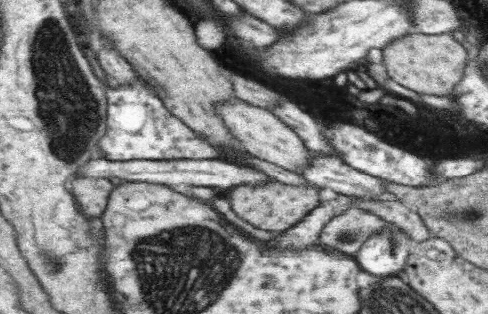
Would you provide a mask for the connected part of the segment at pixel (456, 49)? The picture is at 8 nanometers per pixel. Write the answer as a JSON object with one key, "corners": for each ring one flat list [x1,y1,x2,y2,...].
{"corners":[[413,32,397,38,387,47,381,48,382,63,387,76,403,88,409,88,417,94,431,94,431,96,447,97,453,86,459,84,467,60,465,48,459,46,449,33,421,34]]}

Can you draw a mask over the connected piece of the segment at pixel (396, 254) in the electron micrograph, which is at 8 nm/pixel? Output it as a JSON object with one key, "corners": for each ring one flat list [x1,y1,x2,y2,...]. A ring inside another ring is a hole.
{"corners":[[388,225,381,232,371,234,371,237,358,249,357,256,352,257,359,264,361,271,373,277,373,280,395,276,404,270,405,261,410,252,413,242,407,234,403,234,397,226]]}

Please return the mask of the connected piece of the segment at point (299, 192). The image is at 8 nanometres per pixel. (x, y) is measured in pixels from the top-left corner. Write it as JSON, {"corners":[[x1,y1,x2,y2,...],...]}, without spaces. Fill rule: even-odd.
{"corners":[[276,179,269,180,265,184,257,184,257,186,251,186,251,184,237,186,230,192,229,199,239,218,247,220,249,224,261,230,280,233,292,229,321,204,319,186,312,183,308,183,307,186,295,186,295,184,285,184]]}

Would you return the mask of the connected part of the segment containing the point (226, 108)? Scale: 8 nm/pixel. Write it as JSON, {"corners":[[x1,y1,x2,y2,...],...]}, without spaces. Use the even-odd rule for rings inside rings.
{"corners":[[239,98,221,102,217,106,217,110,219,110,220,116,224,118,229,129,231,129,233,136,238,140,239,146,253,154,253,156,273,162,273,164,277,164,281,168,286,168,300,175,311,164,313,151,309,150,304,138,301,138,301,135,293,130,293,127,283,122,273,111,269,111,264,107,253,106,252,103]]}

